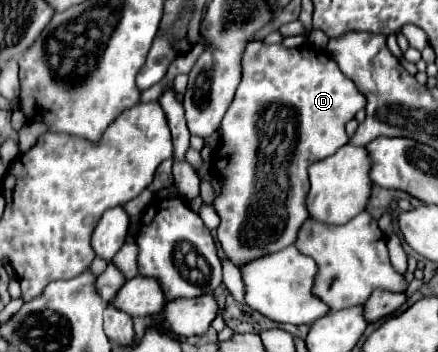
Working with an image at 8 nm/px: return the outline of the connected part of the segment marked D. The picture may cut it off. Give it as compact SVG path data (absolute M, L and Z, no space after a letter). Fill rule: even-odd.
M261 40L247 44L243 78L221 120L221 144L211 158L213 176L223 180L221 194L213 202L221 218L217 238L235 266L295 244L299 226L307 220L307 206L303 204L309 192L307 168L349 142L345 124L361 108L365 108L365 96L329 54L263 44ZM263 136L279 136L279 142L271 146L267 140L269 148L263 148Z

